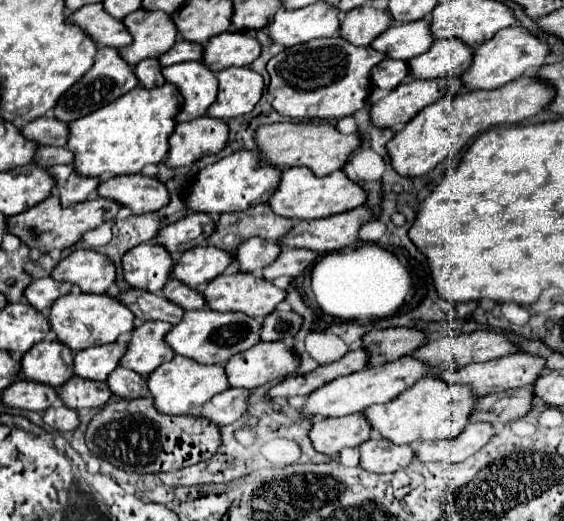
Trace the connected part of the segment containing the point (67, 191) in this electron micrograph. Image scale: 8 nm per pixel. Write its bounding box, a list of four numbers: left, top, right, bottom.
[49,165,99,207]

